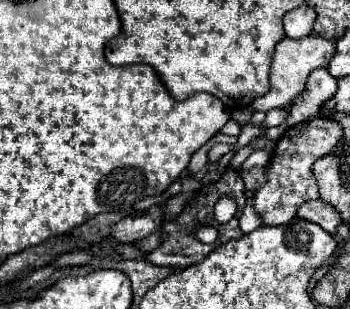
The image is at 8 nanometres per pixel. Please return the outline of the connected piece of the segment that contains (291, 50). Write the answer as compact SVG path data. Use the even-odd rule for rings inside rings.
M308 35L304 39L290 39L284 37L278 45L276 45L276 53L274 53L274 63L272 63L272 71L270 71L270 91L264 97L256 97L252 101L252 109L254 111L270 111L270 109L282 109L292 105L292 101L298 97L298 93L304 91L306 79L308 75L318 69L318 67L326 67L334 55L334 41L322 39L320 35Z

